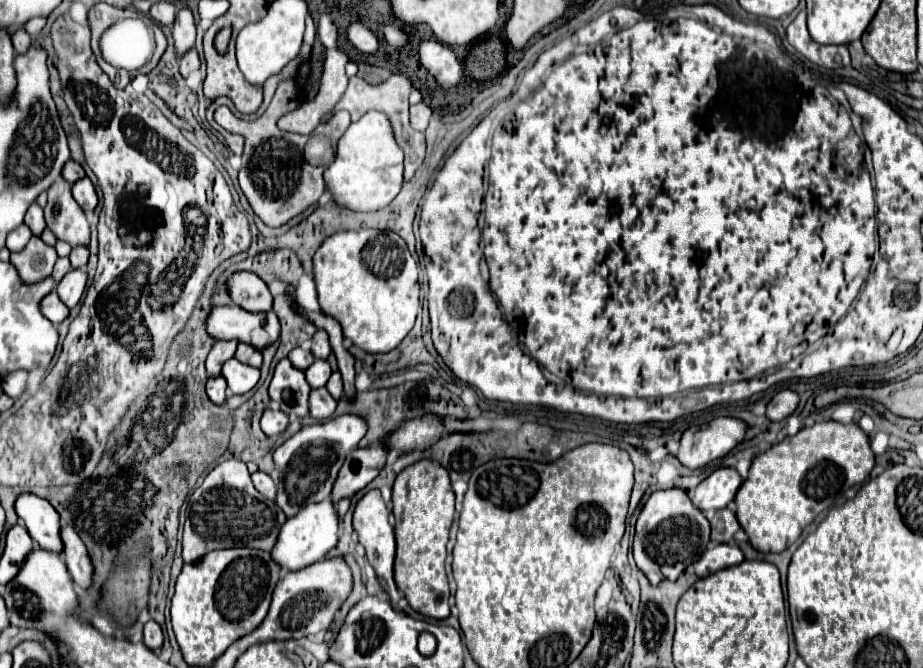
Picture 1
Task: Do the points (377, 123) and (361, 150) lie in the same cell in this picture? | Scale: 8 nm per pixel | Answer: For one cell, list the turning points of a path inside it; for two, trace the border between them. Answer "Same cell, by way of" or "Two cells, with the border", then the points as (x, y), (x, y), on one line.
Same cell, by way of (366, 137)

